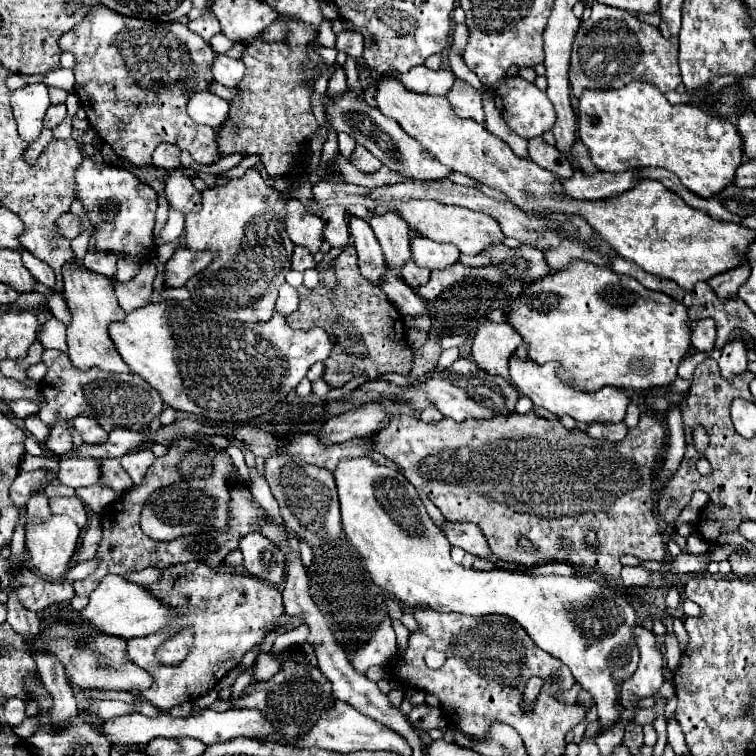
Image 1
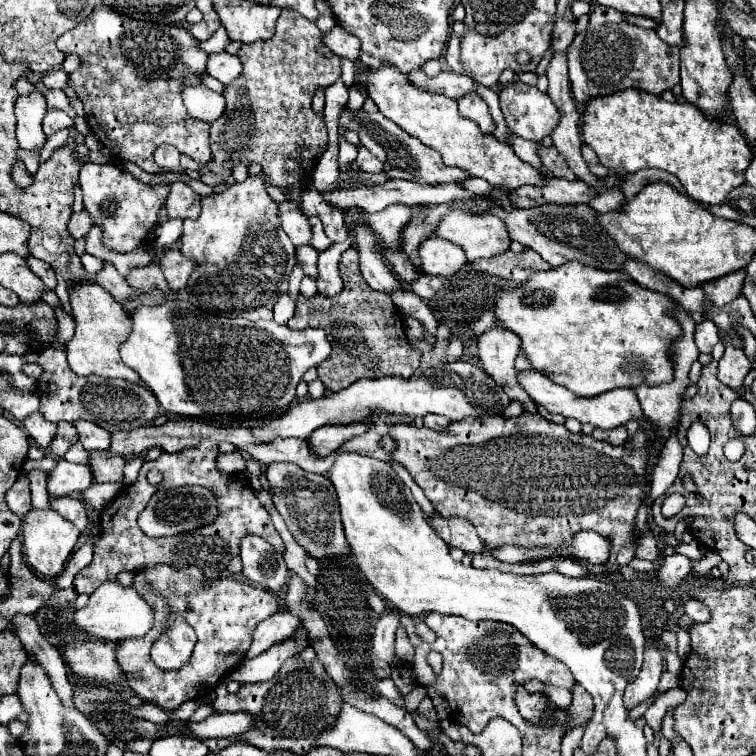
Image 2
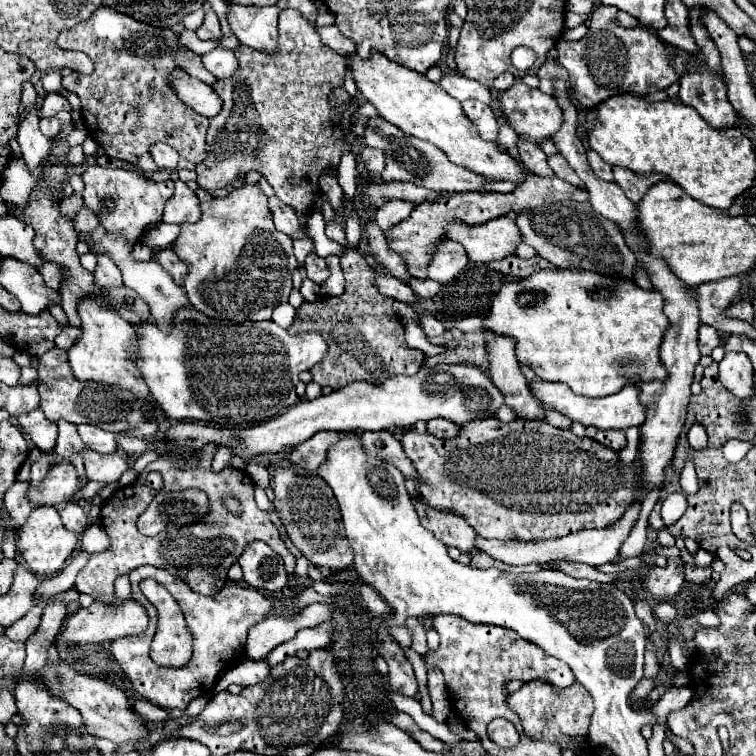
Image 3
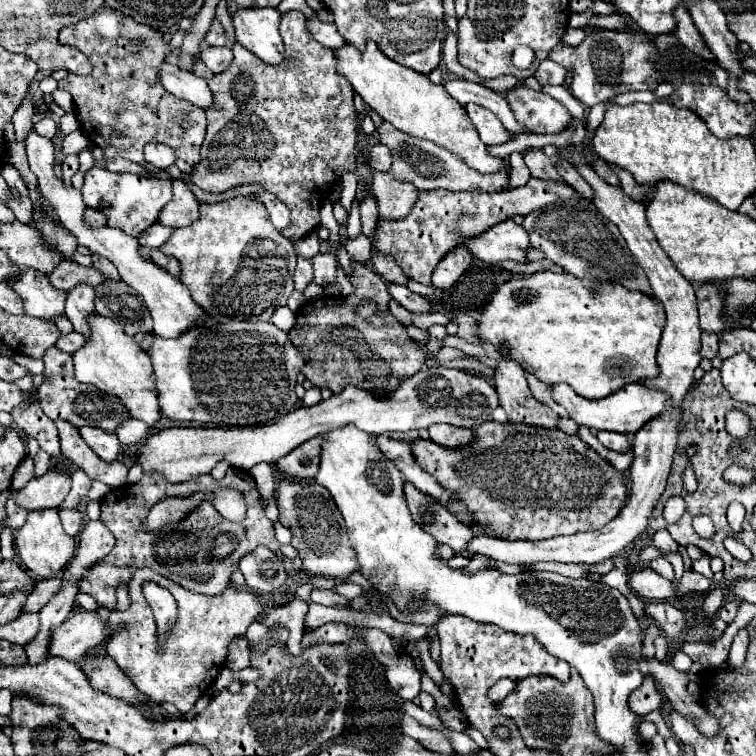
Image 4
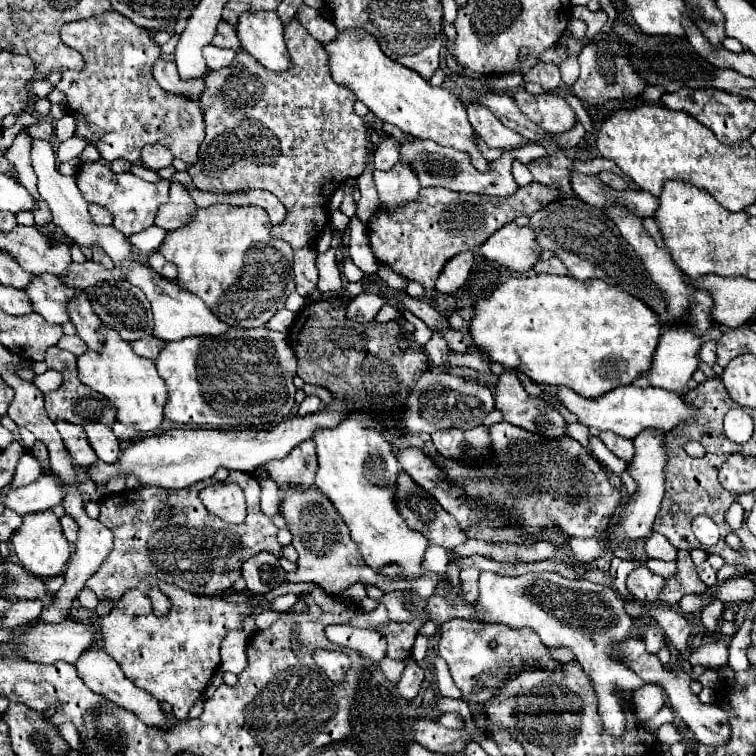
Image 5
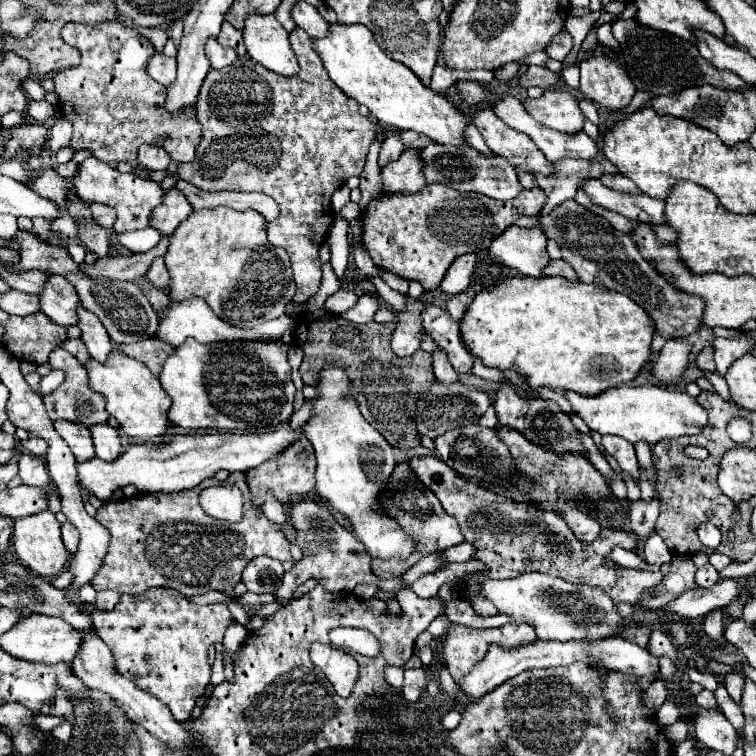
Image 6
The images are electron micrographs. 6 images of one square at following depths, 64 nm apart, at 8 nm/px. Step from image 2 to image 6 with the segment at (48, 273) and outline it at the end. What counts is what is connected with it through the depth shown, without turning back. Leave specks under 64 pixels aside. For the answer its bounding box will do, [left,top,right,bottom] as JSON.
[80,236,168,280]

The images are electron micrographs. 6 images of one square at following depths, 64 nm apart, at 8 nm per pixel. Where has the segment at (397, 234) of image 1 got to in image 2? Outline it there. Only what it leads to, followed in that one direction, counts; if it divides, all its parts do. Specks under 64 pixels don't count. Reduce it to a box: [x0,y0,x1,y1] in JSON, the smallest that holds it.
[352,204,410,252]

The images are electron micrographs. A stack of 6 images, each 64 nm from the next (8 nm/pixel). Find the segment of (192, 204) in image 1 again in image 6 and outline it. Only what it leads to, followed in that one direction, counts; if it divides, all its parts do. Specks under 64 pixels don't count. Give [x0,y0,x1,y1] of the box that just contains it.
[150,188,192,236]

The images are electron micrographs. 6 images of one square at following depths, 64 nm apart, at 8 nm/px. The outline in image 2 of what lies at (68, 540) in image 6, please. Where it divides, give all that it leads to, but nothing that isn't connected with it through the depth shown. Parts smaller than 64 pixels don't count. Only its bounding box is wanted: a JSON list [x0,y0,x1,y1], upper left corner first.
[50,496,88,532]

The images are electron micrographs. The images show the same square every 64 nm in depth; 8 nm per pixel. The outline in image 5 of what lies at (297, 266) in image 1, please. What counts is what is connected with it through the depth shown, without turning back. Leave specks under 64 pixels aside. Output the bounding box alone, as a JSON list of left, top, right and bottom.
[316,232,342,294]

